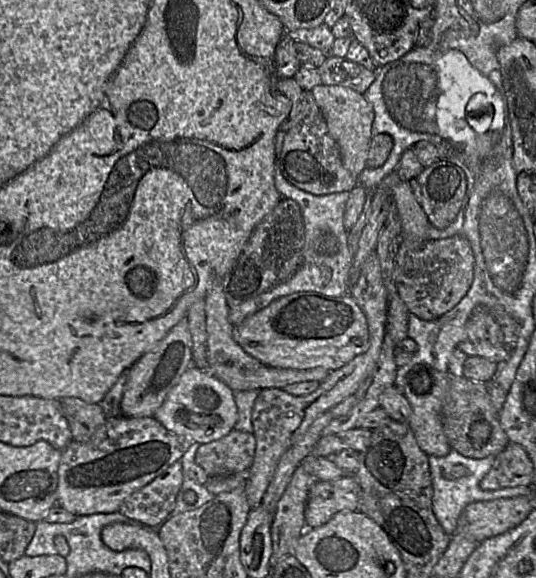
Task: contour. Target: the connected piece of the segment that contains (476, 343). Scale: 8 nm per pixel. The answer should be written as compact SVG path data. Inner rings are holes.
M487 308L473 310L465 326L465 338L458 349L470 356L478 356L504 363L513 353L517 338L506 326L501 326Z

